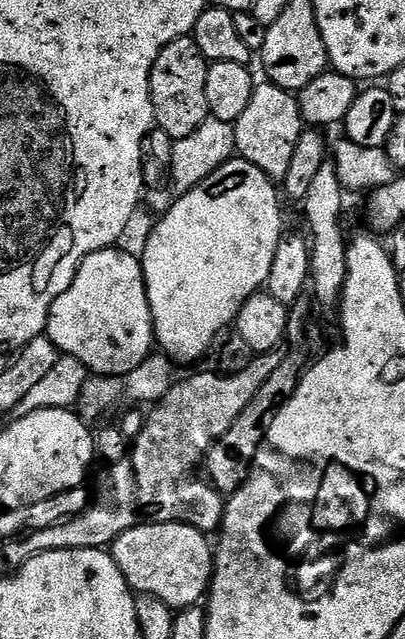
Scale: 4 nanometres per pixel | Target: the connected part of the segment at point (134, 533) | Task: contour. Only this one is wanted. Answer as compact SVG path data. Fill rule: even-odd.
M144 523L120 534L112 543L110 554L118 567L122 569L128 586L135 594L158 597L173 611L184 610L197 606L205 598L211 586L212 574L215 571L215 550L208 539L209 536L205 532L185 523Z

